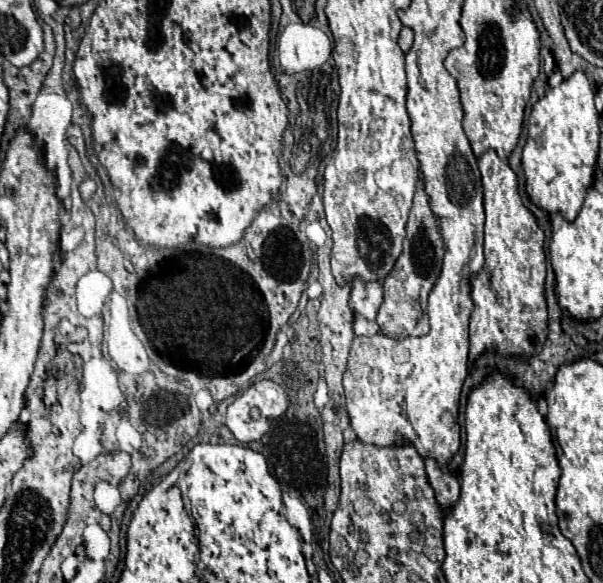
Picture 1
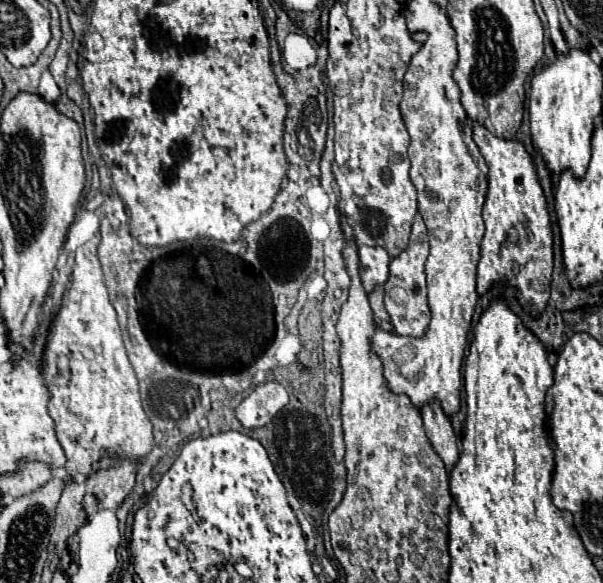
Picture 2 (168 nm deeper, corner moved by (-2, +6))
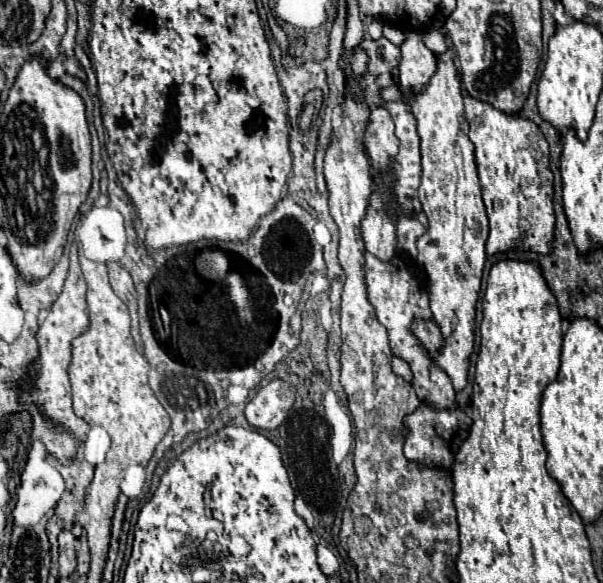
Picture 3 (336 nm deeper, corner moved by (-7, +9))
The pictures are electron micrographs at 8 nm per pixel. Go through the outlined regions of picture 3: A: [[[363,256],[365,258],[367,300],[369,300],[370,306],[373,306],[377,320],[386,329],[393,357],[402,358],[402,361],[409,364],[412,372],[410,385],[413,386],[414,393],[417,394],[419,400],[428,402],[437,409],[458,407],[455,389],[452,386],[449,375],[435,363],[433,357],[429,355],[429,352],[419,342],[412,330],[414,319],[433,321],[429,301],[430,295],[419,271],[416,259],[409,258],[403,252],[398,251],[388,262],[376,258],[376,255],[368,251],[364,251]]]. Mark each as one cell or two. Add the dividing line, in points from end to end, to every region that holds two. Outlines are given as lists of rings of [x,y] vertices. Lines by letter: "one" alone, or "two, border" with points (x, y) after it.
A: one

